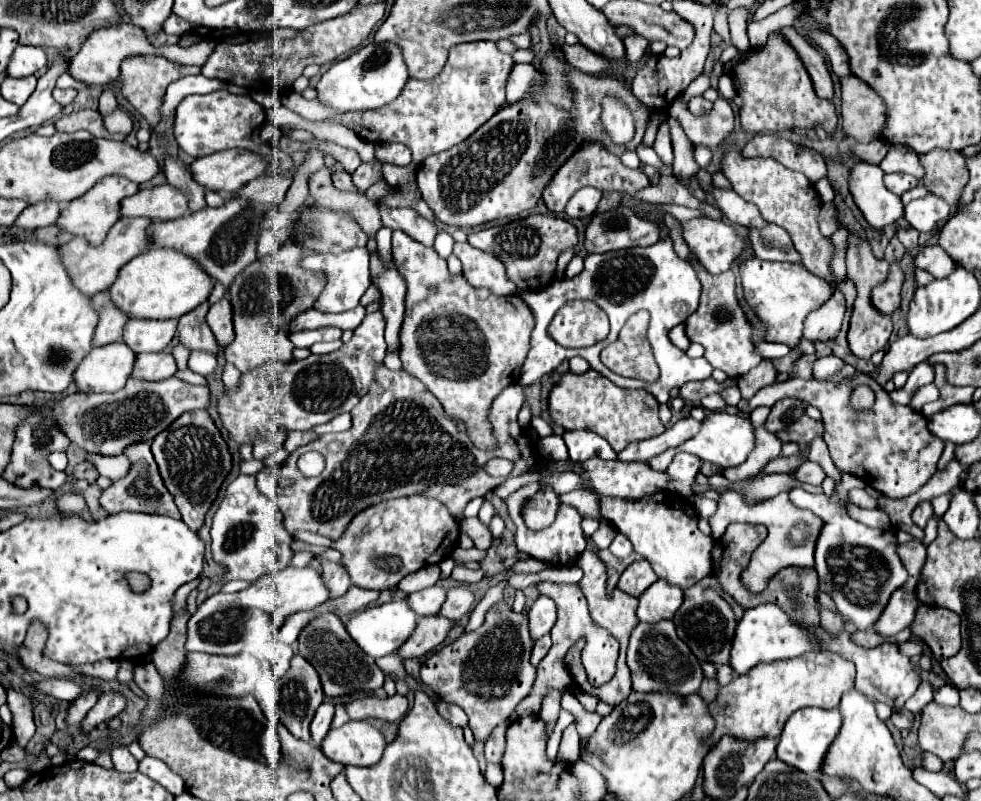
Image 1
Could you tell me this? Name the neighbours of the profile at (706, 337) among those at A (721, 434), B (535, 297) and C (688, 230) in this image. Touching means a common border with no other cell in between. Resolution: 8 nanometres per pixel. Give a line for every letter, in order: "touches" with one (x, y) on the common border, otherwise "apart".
A: apart
B: touches (700, 292)
C: touches (706, 269)

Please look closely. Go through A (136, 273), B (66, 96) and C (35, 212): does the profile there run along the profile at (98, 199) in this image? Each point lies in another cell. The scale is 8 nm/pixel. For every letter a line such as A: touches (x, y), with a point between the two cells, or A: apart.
A: apart
B: apart
C: touches (59, 215)

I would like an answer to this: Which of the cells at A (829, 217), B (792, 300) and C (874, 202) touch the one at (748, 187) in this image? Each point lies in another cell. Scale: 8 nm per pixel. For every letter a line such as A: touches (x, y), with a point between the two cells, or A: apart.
A: touches (817, 223)
B: touches (816, 275)
C: apart

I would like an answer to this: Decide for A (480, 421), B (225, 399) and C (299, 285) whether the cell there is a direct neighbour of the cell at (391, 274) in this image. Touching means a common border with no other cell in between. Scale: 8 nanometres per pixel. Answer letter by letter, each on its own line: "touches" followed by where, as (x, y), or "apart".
A: touches (405, 303)
B: touches (384, 330)
C: apart

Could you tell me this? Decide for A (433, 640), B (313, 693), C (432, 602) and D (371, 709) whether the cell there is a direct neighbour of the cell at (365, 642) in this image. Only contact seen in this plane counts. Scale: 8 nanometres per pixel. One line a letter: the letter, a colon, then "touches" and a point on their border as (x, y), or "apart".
A: touches (409, 635)
B: apart
C: touches (411, 608)
D: apart

